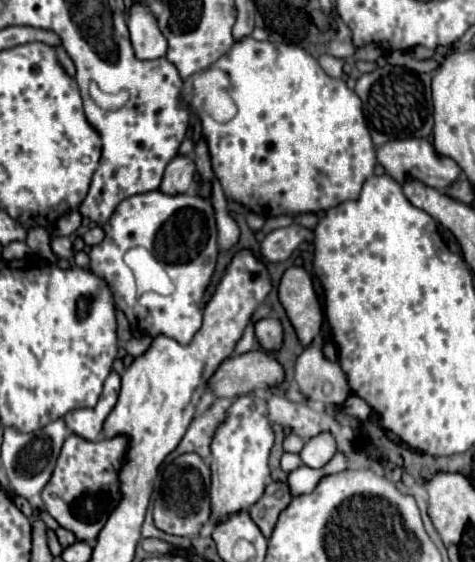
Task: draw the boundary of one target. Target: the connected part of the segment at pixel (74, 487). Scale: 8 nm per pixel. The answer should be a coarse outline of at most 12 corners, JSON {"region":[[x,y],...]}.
{"region":[[70,434],[44,510],[94,542],[120,504],[124,434]]}

